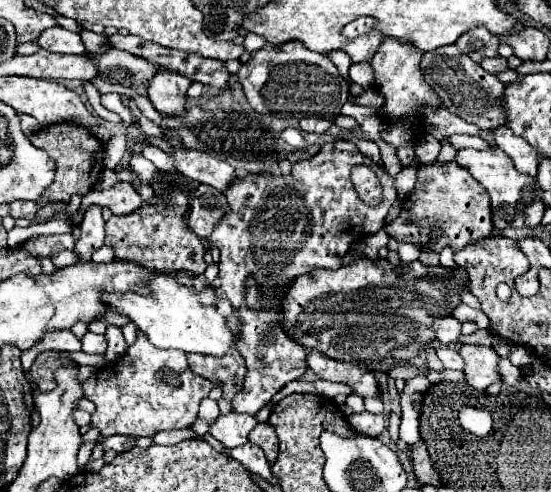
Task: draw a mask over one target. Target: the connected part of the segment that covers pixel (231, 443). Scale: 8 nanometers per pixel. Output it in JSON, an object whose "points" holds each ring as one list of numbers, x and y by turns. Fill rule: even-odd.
{"points":[[229,413,229,415,221,415,213,427,211,427,211,435,223,443,225,447,237,447,247,443,247,435,249,431,257,425,253,415,239,415,239,413]]}

